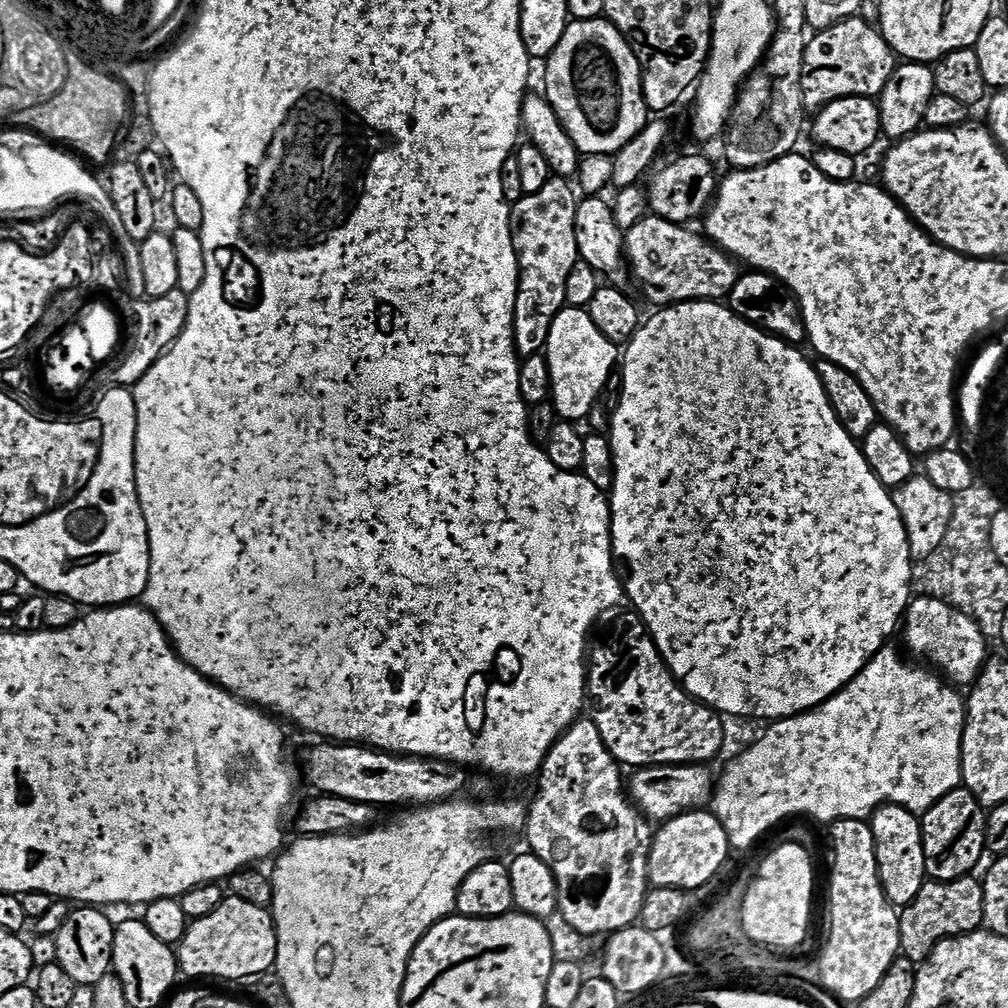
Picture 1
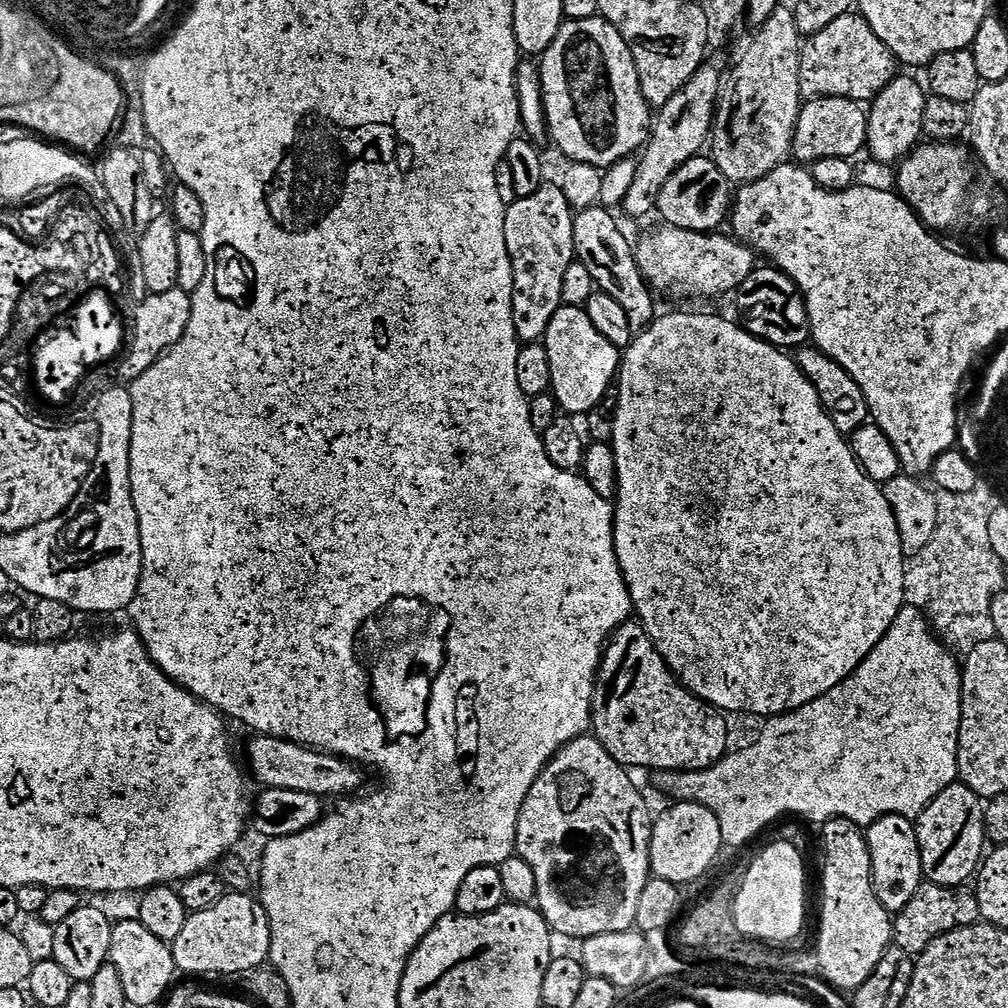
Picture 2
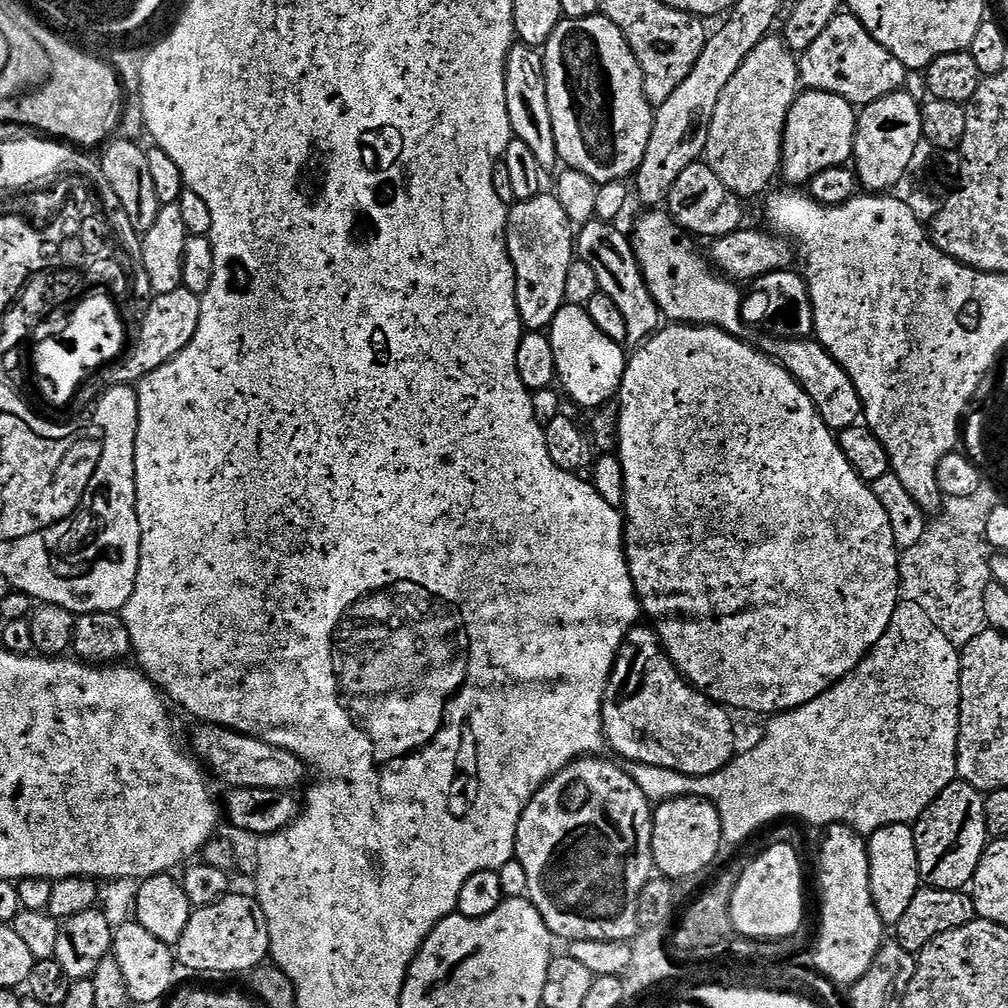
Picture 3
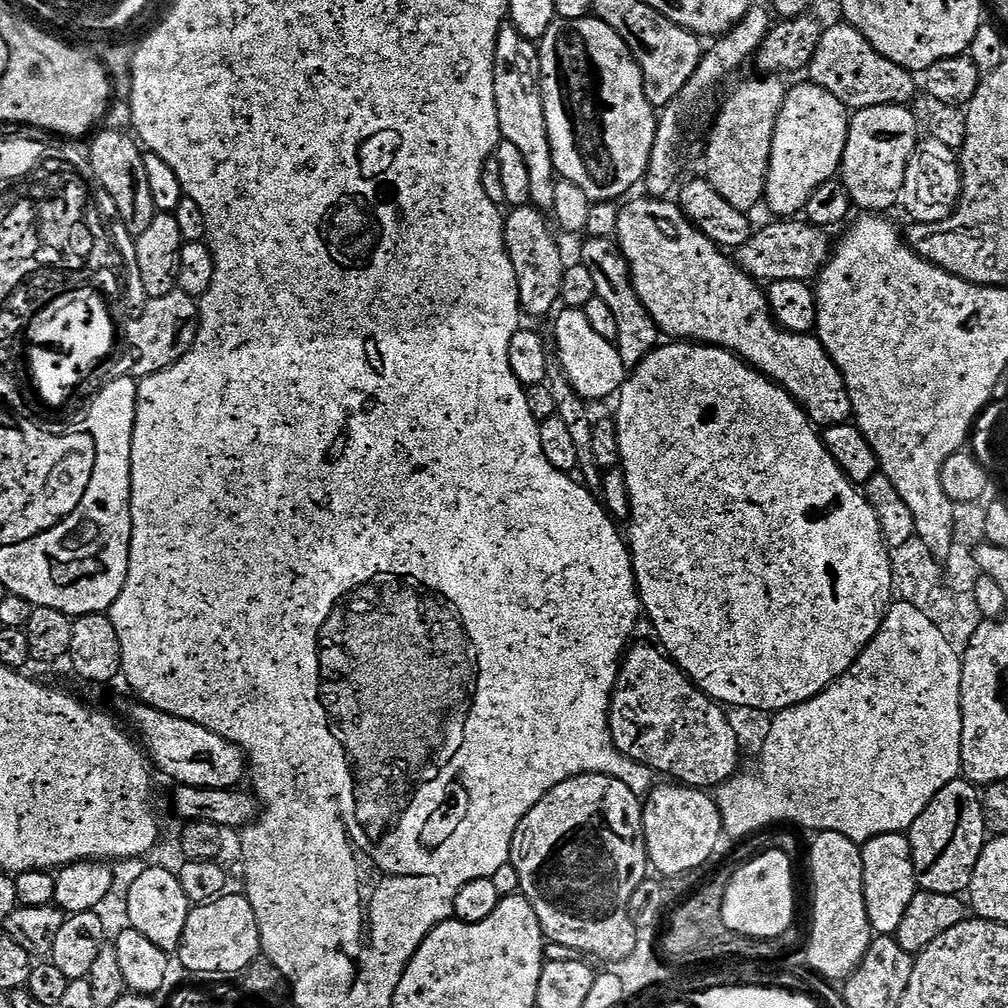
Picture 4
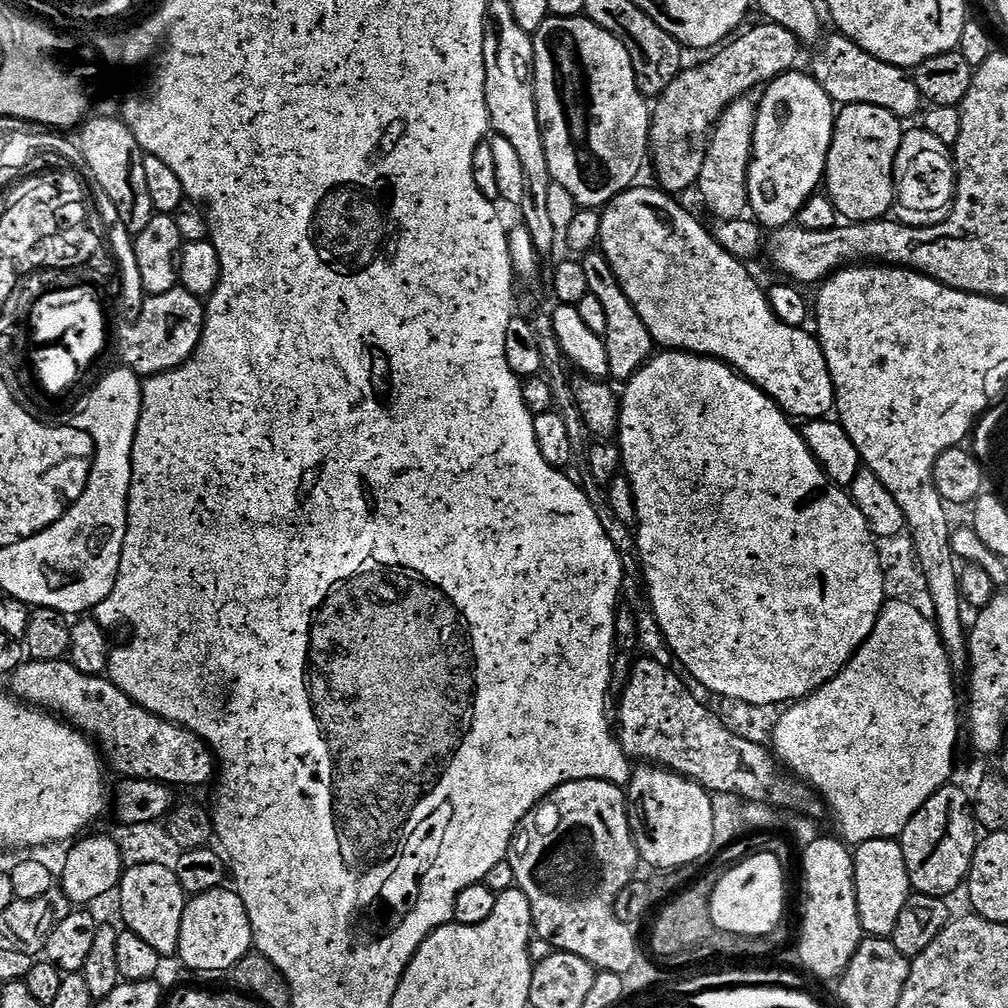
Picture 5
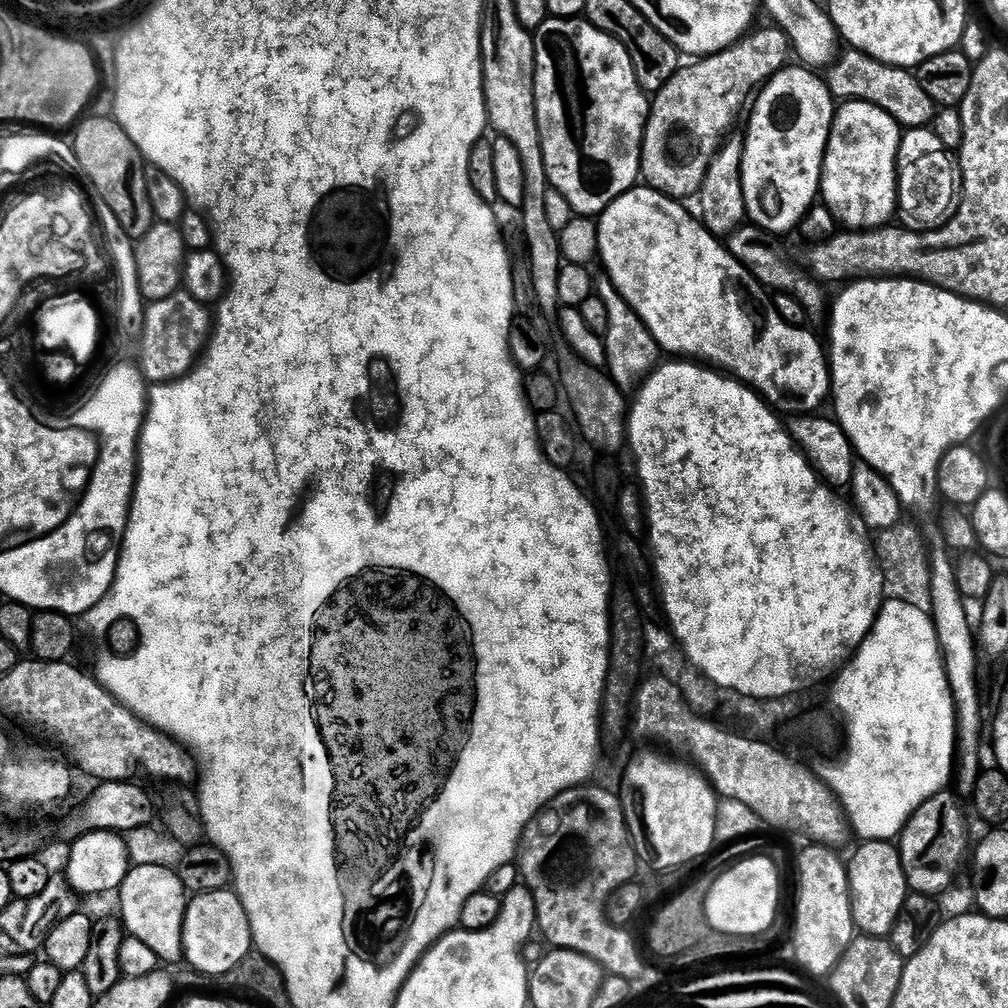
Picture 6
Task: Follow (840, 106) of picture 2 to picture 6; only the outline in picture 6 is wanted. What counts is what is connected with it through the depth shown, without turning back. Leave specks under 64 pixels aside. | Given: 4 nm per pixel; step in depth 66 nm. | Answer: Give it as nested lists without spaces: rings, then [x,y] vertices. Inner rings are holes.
[[[785,66],[768,79],[759,89],[748,116],[748,129],[742,135],[742,194],[748,211],[747,219],[761,233],[792,232],[801,227],[804,215],[817,203],[820,196],[820,179],[824,173],[824,155],[832,123],[836,117],[837,101],[823,79],[807,66]]]

